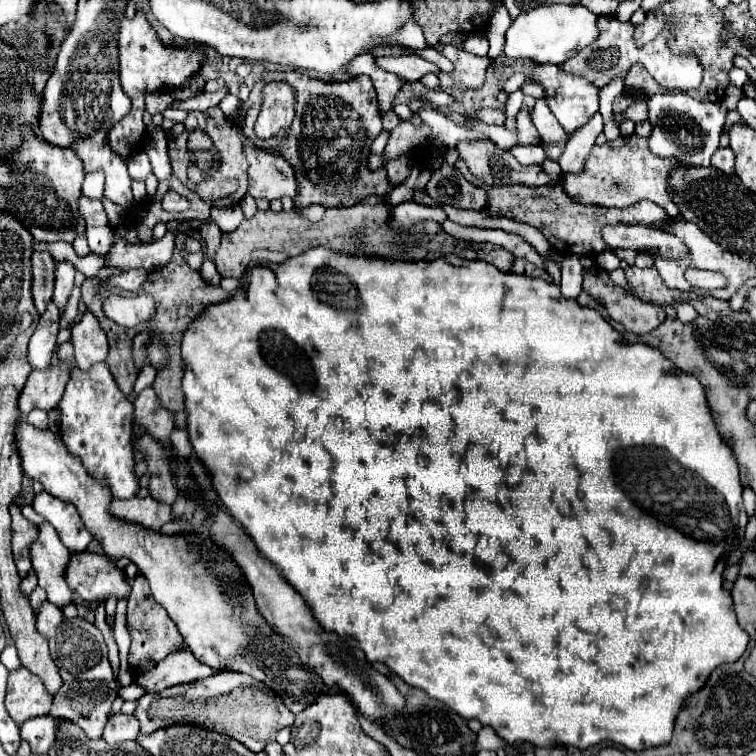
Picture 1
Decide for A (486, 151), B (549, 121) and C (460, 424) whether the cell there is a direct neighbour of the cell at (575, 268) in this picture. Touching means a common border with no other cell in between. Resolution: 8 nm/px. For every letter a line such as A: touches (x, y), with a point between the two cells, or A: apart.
A: apart
B: apart
C: touches (564, 295)

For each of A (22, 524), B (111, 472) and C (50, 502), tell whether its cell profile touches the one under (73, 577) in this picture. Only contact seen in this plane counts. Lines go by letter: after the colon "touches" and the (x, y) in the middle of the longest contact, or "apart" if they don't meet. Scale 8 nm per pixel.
A: apart
B: apart
C: touches (78, 552)

